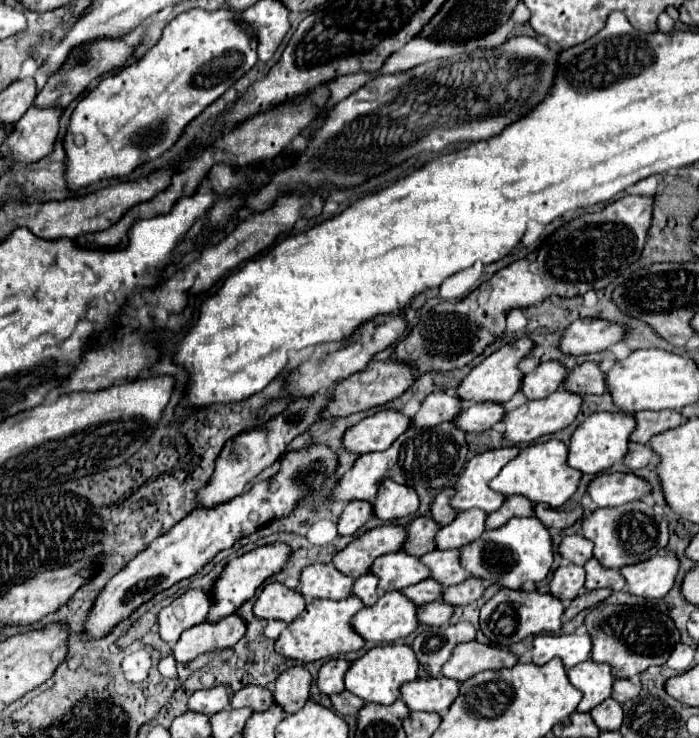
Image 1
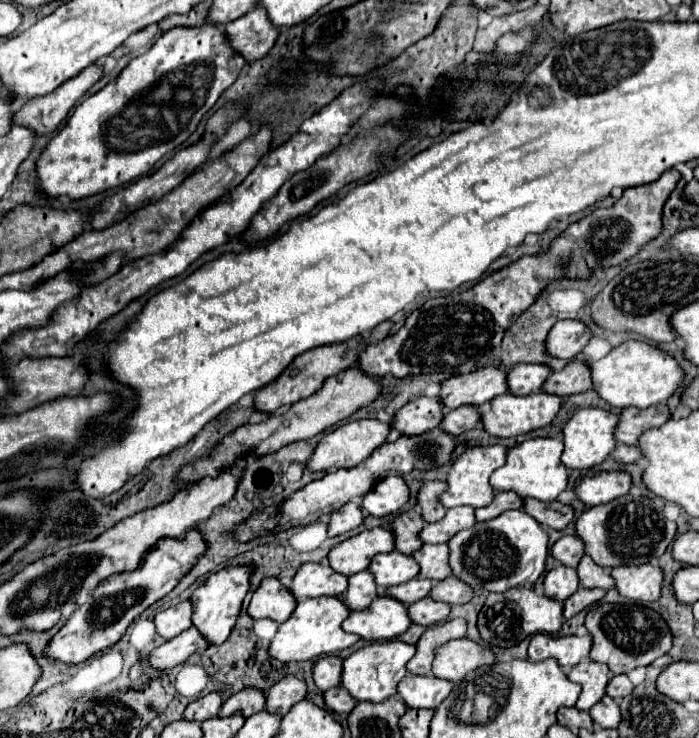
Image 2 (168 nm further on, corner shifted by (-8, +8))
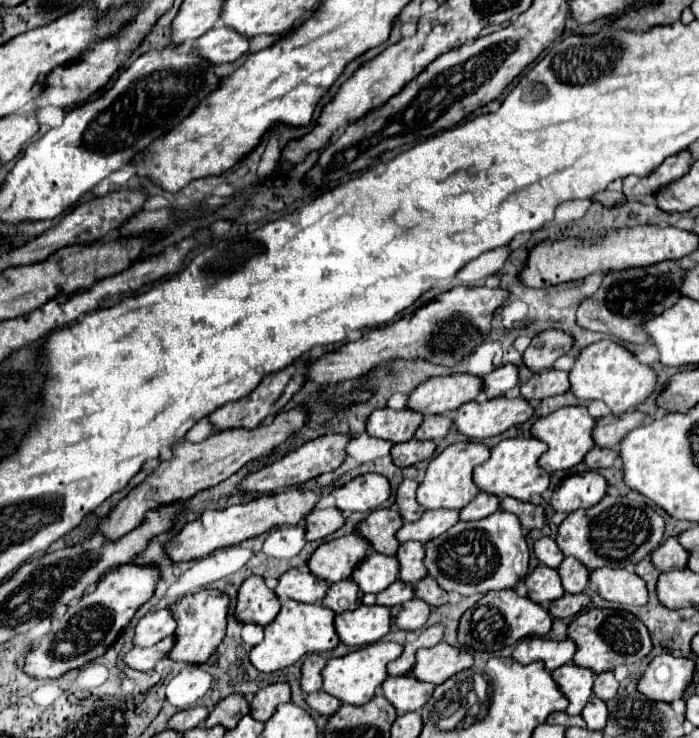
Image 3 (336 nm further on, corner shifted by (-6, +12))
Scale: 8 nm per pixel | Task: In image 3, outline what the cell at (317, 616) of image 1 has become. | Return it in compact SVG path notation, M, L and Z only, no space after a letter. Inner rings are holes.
M283 600L281 612L271 624L265 626L265 638L261 644L253 646L249 658L259 672L275 672L279 668L295 664L305 654L333 650L339 644L341 640L335 632L335 612L331 608L325 608L321 602L305 604L295 600Z

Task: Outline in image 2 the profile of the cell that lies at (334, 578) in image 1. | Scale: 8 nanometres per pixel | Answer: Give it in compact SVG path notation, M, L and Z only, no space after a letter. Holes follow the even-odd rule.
M301 564L289 586L295 600L319 598L319 596L339 596L347 590L347 576L331 572L329 566L321 564Z

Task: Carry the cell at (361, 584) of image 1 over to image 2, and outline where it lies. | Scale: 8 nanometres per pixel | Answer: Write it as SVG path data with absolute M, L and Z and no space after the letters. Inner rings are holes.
M363 570L359 574L349 576L349 586L347 586L345 596L341 596L341 600L351 610L363 610L363 608L367 608L375 600L375 596L377 596L375 580L373 580L371 572Z

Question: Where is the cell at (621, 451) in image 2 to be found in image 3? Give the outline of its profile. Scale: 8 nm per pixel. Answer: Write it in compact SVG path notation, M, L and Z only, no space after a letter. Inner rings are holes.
M595 446L593 452L589 452L589 456L585 456L585 464L587 464L591 470L601 470L601 468L613 466L617 458L619 458L619 452L617 452L617 450Z

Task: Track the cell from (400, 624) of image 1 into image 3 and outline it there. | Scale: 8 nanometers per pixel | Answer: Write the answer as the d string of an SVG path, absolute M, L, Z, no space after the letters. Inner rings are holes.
M361 606L353 612L341 612L335 616L335 628L339 640L347 646L367 646L379 642L393 628L391 610L385 606Z

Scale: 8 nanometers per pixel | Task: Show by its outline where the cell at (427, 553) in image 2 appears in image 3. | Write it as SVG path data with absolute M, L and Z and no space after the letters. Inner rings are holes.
M405 542L401 544L397 552L397 560L401 564L401 580L409 580L411 584L417 584L421 578L427 576L427 568L423 564L425 560L425 546L421 542Z

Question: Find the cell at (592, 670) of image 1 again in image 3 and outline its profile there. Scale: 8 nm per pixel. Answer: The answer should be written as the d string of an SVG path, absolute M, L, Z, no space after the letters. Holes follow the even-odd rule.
M569 662L569 664L553 670L551 674L553 674L553 680L559 684L559 688L563 690L563 694L569 698L569 706L567 706L569 716L581 714L587 700L593 696L595 672Z

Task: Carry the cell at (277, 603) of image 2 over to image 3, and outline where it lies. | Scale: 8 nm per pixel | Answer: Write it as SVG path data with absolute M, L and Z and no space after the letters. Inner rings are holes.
M249 576L239 588L235 608L235 616L239 622L243 624L255 622L267 626L271 620L275 620L279 608L281 608L279 598L275 596L273 590L265 586L265 580L261 576Z

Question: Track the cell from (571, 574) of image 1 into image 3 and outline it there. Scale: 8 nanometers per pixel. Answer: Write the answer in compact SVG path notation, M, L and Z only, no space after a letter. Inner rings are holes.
M539 564L531 576L527 576L525 580L527 584L527 596L533 602L541 602L541 604L549 604L551 600L557 600L565 590L561 586L561 576L557 570Z

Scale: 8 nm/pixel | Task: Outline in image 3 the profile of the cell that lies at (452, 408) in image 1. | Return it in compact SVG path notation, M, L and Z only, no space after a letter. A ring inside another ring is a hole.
M381 408L369 416L365 432L369 436L377 436L393 444L399 444L399 442L407 442L413 438L423 418L425 418L423 414L409 410L409 408L403 408L403 410Z

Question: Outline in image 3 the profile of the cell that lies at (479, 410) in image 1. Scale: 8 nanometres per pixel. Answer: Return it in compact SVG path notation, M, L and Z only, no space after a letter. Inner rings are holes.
M435 414L427 416L423 424L417 428L415 438L417 440L441 440L453 430L453 418L449 414Z

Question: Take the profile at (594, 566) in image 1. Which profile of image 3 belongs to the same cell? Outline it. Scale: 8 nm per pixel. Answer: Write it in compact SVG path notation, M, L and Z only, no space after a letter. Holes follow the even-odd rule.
M569 556L563 560L561 568L561 582L563 582L563 588L571 594L579 594L583 590L587 590L587 584L589 584L589 570L585 568L585 564L581 564L577 558Z

